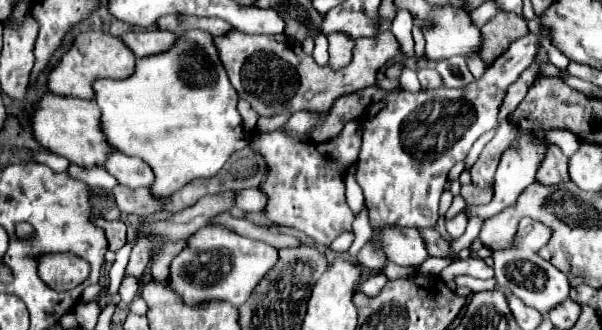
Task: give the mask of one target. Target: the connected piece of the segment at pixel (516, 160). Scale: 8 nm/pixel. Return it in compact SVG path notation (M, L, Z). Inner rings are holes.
M517 133L515 141L509 145L509 149L501 155L497 173L499 173L499 183L495 185L495 195L491 199L491 203L487 205L479 205L479 207L469 207L467 213L471 215L481 215L481 217L493 217L495 213L503 211L505 207L513 205L517 201L517 197L521 195L521 191L525 187L529 187L535 181L535 171L539 169L539 163L543 163L543 155L547 155L547 147L543 147L543 143L531 143L531 137L523 139L523 135Z

